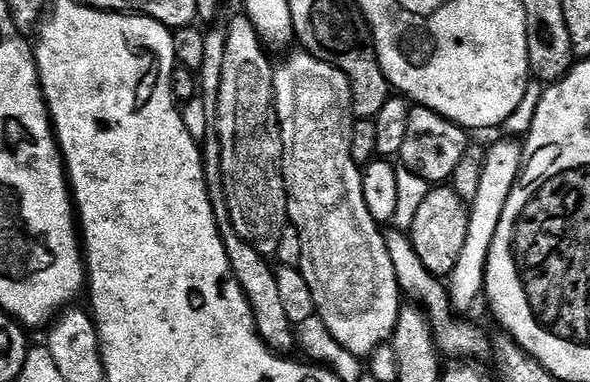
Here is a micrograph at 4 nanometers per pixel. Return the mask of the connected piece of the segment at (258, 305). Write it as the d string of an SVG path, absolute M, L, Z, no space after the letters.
M225 193L209 195L212 203L213 214L216 217L217 230L224 241L227 251L228 261L231 263L232 271L240 283L241 290L244 291L245 298L248 300L252 309L253 317L256 320L257 333L275 351L285 351L285 349L295 343L295 331L293 324L285 313L278 276L275 277L269 265L270 262L262 256L253 245L247 243L245 239L234 229L231 223L230 205Z

